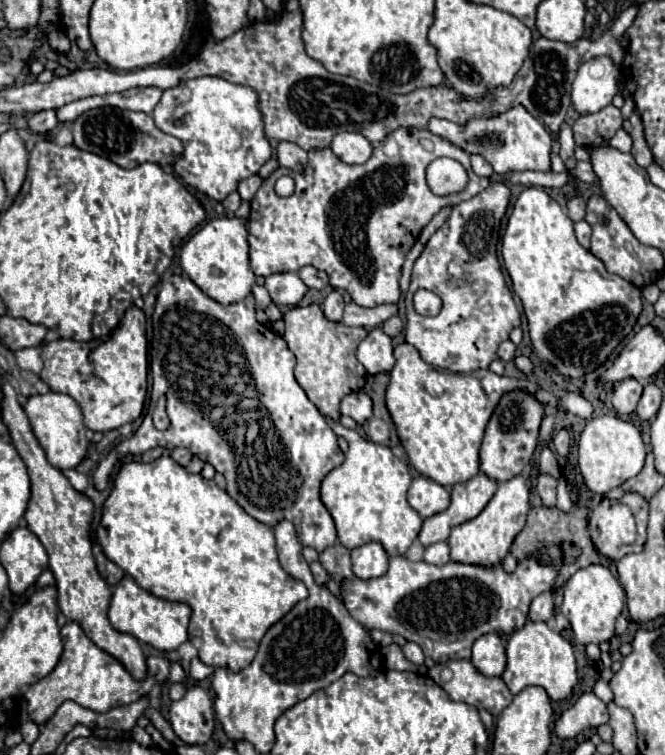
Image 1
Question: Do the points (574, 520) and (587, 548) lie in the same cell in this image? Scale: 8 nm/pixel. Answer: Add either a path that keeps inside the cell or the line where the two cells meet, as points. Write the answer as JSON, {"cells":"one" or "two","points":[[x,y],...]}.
{"cells":"one","points":[[579,534]]}

